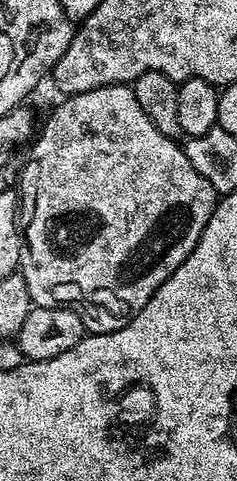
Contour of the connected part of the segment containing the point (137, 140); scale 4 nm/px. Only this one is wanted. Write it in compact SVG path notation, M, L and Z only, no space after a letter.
M123 83L106 85L98 89L90 89L86 93L69 95L52 111L52 116L44 123L44 128L39 128L34 142L31 144L32 152L29 153L27 162L23 164L23 171L20 172L18 194L23 206L32 210L32 216L27 216L26 226L22 231L22 254L20 266L26 281L26 287L32 298L33 304L38 307L65 307L74 309L78 317L82 317L85 332L93 335L110 333L122 329L132 318L138 314L154 297L154 293L161 285L168 280L170 273L186 261L186 257L198 245L202 237L202 229L206 229L206 221L214 213L218 196L214 185L190 165L190 157L186 157L183 146L177 140L166 137L146 113L142 113L142 105L138 105L138 97L134 97L131 86Z

